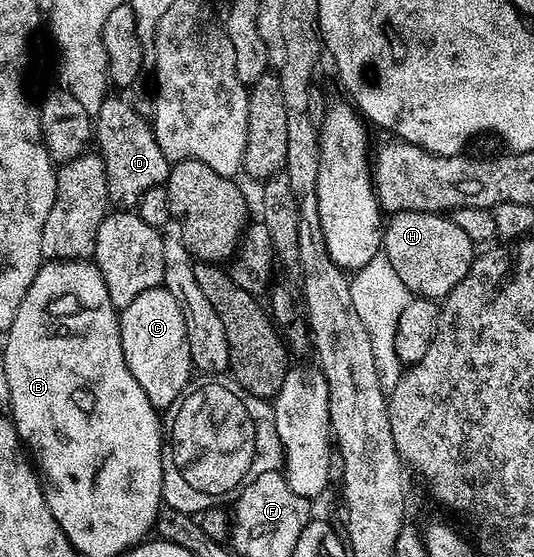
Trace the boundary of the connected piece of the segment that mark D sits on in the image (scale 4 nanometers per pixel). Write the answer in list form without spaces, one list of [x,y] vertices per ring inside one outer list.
[[[113,97],[106,98],[96,114],[94,141],[106,167],[108,200],[113,206],[135,208],[147,190],[168,180],[171,164],[158,145],[153,126],[144,118],[131,102]]]

